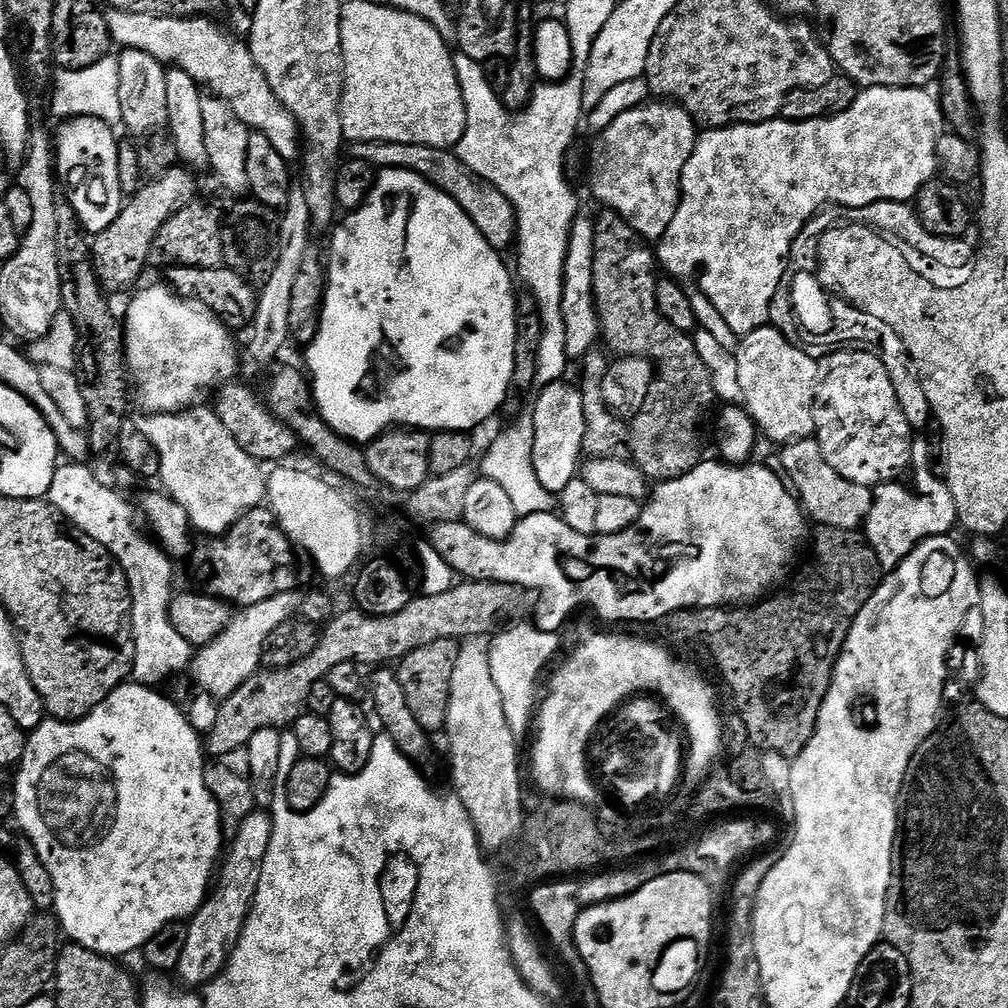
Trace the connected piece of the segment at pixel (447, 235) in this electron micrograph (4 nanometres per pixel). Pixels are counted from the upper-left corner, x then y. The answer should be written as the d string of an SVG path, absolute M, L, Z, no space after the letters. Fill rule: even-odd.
M383 169L376 177L376 184L372 187L372 193L368 196L367 202L361 208L357 208L356 211L347 213L343 218L345 220L340 225L338 225L339 223L335 225L335 228L337 228L336 233L332 236L332 249L328 252L328 260L326 259L326 287L324 290L324 302L320 305L320 328L317 329L316 336L303 349L305 364L303 364L303 367L310 377L310 391L312 402L316 405L316 413L319 414L321 420L326 422L326 426L334 429L339 436L361 446L371 444L382 433L389 430L423 430L429 434L437 432L471 433L473 431L472 428L486 423L503 406L504 399L508 396L508 387L512 384L512 375L516 372L516 296L512 293L512 276L508 273L508 268L504 265L503 258L500 257L503 255L497 249L492 248L490 242L486 242L486 238L482 238L478 226L474 226L474 222L470 222L470 218L462 210L462 206L458 206L458 202L454 202L454 198L450 198L442 189L435 188L429 180L414 174L408 169Z

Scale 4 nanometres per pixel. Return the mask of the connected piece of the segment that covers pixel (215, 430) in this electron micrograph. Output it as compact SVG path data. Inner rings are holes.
M193 406L182 412L145 415L142 434L153 444L160 459L159 483L163 491L186 510L188 523L205 537L223 536L254 508L266 500L266 472L222 426L211 407Z

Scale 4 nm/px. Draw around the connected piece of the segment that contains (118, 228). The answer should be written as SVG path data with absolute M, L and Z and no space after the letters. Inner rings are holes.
M175 166L156 180L147 181L120 209L111 226L95 233L90 244L92 262L105 289L128 288L131 284L141 283L140 275L149 267L148 255L160 225L178 214L178 210L186 210L186 206L197 203L196 180L192 176L195 176L193 169Z

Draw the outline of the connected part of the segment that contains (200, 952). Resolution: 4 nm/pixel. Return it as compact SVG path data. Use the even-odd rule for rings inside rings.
M249 811L249 816L237 826L236 837L233 840L231 837L223 853L222 863L218 868L218 883L209 891L204 905L187 921L186 950L182 950L182 958L180 965L176 967L175 975L180 976L181 982L184 983L181 985L189 989L199 989L224 971L256 897L262 862L270 846L274 820L267 811L251 812Z

